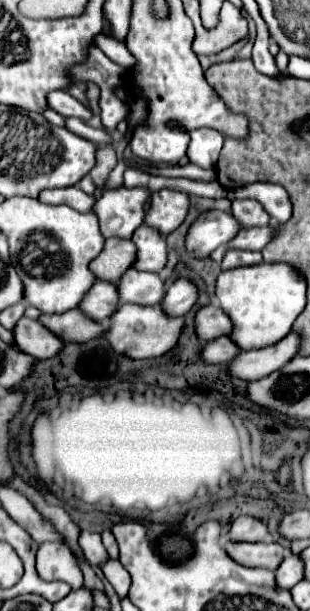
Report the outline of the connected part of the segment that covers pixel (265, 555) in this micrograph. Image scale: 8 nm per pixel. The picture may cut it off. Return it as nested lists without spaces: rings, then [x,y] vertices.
[[[225,543],[225,551],[243,567],[263,567],[271,571],[275,571],[285,557],[285,547],[279,543]]]

